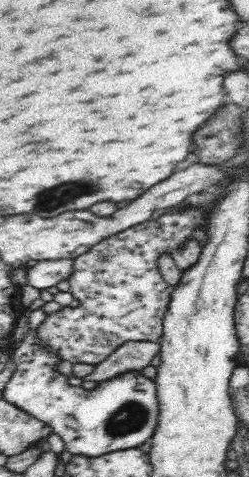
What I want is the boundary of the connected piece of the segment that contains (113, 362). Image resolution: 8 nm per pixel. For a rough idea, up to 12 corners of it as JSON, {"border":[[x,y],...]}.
{"border":[[127,341],[97,363],[82,381],[107,381],[143,370],[159,342]]}

